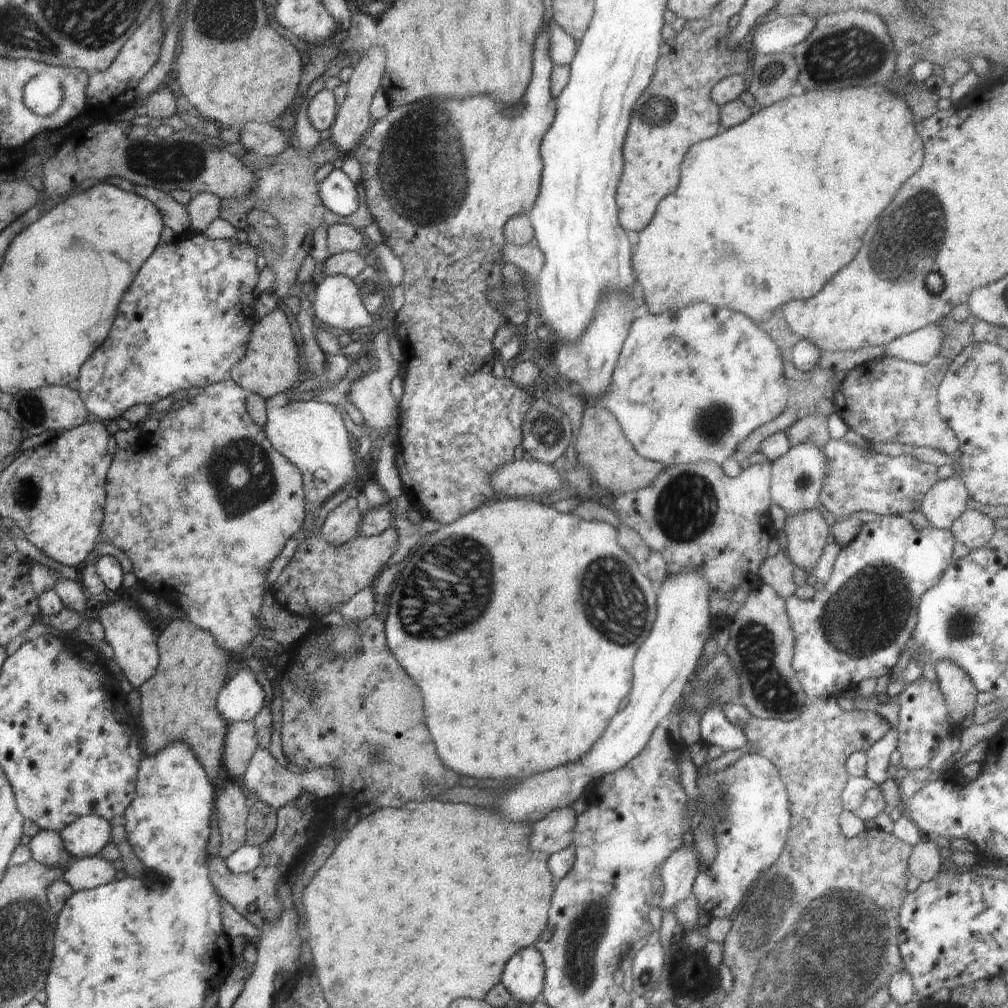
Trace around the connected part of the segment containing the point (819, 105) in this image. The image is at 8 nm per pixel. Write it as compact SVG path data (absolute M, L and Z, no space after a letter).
M884 84L844 88L834 92L804 91L802 95L789 95L776 101L772 106L762 107L751 114L743 123L722 130L714 138L694 144L684 154L680 167L680 182L674 194L668 194L658 202L654 218L638 234L638 246L632 253L631 263L636 278L646 294L646 304L650 314L660 314L674 306L688 306L690 302L708 302L716 306L726 306L746 314L754 322L768 320L774 308L790 302L816 296L832 276L848 266L860 250L862 238L868 226L882 214L882 210L892 202L898 188L918 172L924 158L924 144L916 132L914 116L910 112L906 97L889 91Z

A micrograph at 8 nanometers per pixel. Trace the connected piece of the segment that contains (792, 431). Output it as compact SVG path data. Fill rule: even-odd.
M804 413L787 431L790 446L802 444L804 441L812 442L816 448L822 450L822 446L831 439L828 430L828 417L827 415L809 414Z

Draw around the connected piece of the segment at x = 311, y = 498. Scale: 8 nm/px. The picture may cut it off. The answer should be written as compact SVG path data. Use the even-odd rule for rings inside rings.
M312 399L294 401L280 407L267 405L267 422L263 429L276 452L282 454L300 470L303 476L306 514L313 519L316 518L322 502L336 495L343 486L352 482L357 476L356 466L354 466L355 451L350 446L350 434L344 421L345 417L336 411L334 405Z

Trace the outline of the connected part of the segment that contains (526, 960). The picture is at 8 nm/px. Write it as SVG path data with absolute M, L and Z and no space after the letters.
M534 946L522 948L505 964L501 983L514 999L532 1004L541 999L545 977L543 958Z

